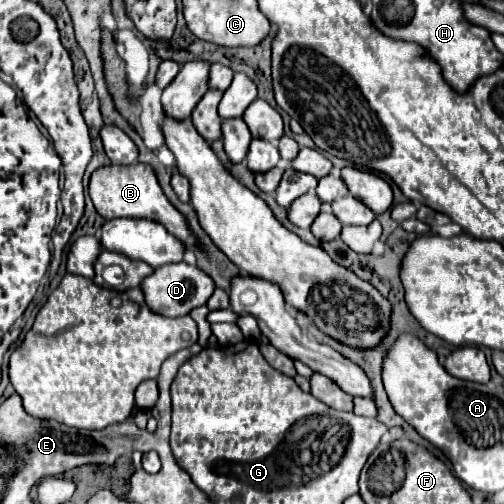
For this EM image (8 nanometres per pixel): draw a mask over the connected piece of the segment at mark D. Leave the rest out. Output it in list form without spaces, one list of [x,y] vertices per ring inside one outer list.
[[[178,262],[178,264],[164,264],[164,266],[156,268],[152,276],[142,280],[140,288],[144,292],[146,306],[152,312],[166,316],[166,318],[180,318],[180,316],[186,316],[190,310],[206,304],[206,300],[214,292],[214,282],[200,268],[190,266],[186,262]]]

